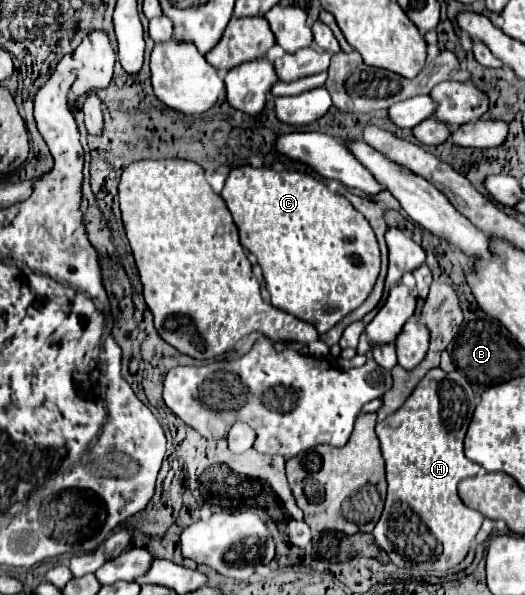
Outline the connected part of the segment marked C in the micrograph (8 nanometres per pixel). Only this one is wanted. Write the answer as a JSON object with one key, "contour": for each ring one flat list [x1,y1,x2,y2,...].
{"contour":[[251,166,233,168,221,196,239,228,241,244,257,256,275,308,313,324,319,334,325,334,367,300,381,268,379,244,367,218,357,212,347,198,331,192,323,182,309,174,289,170,275,172,271,168]]}

